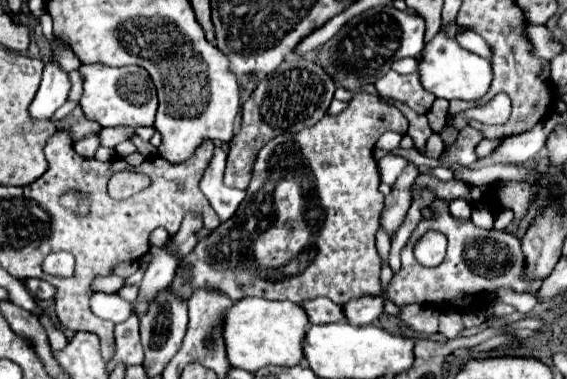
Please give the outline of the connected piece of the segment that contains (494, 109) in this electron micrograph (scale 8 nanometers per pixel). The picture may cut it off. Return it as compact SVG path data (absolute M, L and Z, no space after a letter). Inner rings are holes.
M498 93L498 95L496 95L492 101L488 101L486 105L474 107L474 109L468 109L468 111L456 115L456 117L452 119L452 125L454 125L456 129L462 129L470 119L476 119L476 121L480 121L480 123L490 123L490 125L498 123L498 125L500 125L500 123L508 121L508 117L510 117L510 97L508 97L506 93Z

